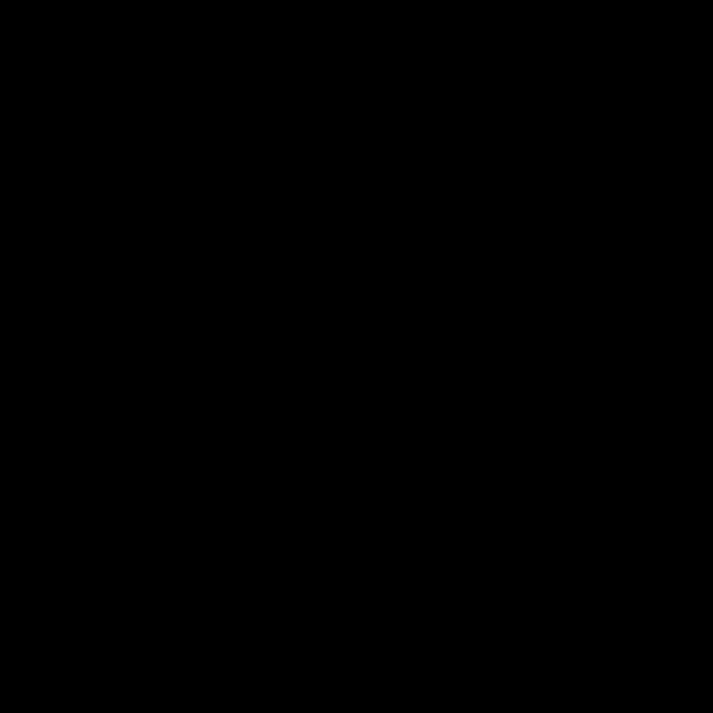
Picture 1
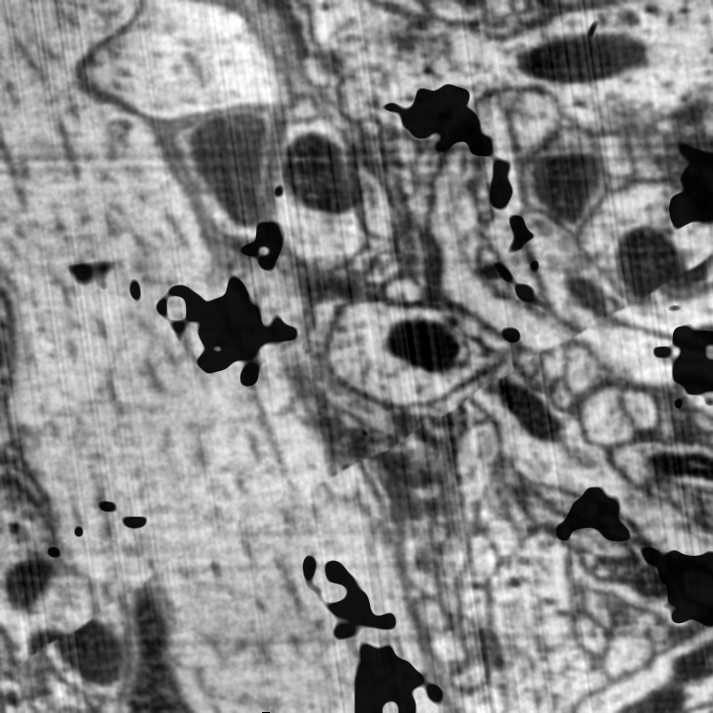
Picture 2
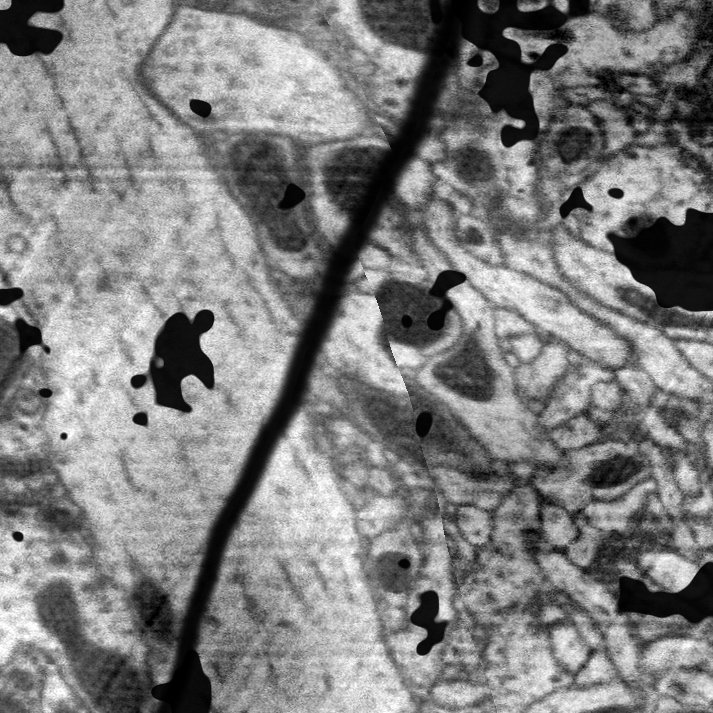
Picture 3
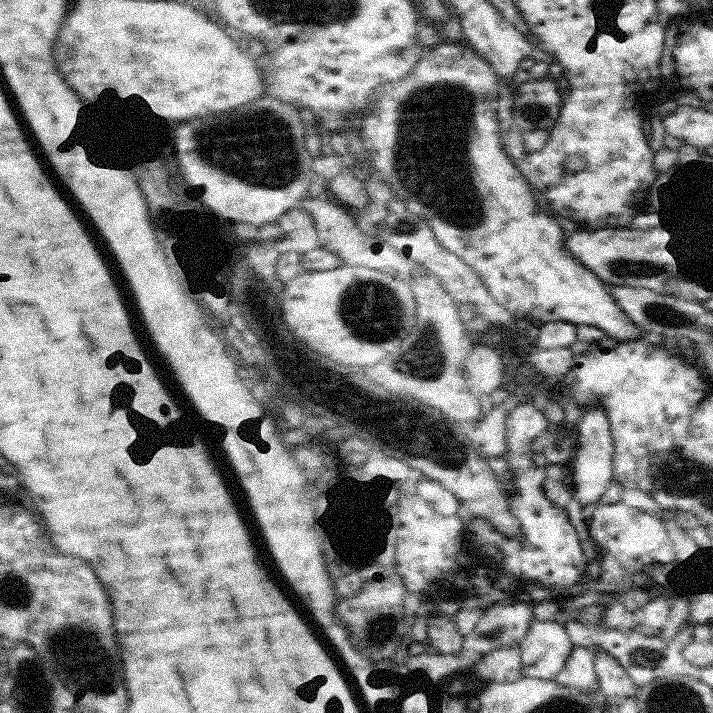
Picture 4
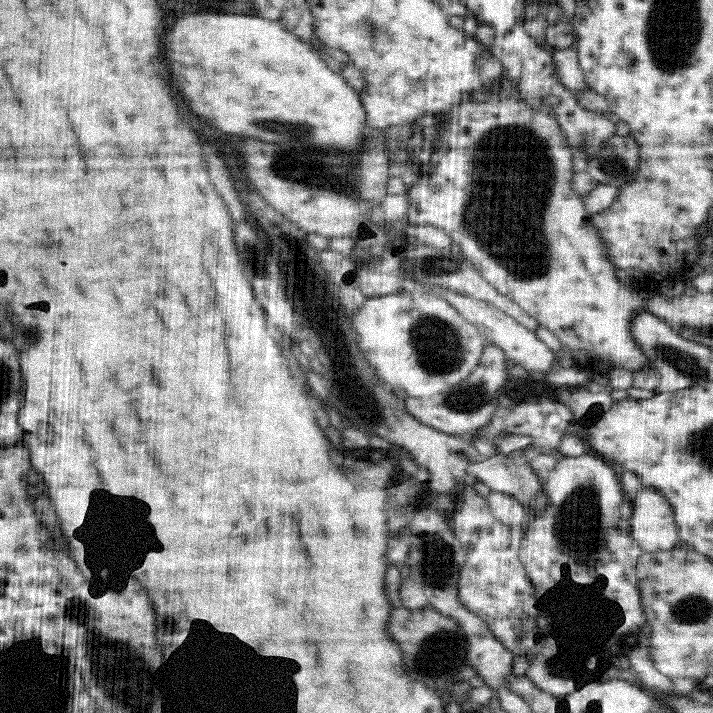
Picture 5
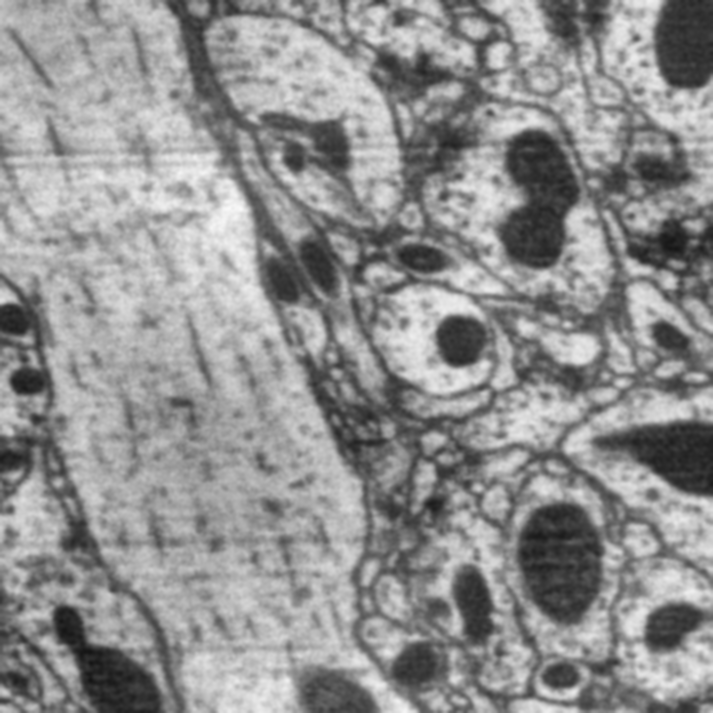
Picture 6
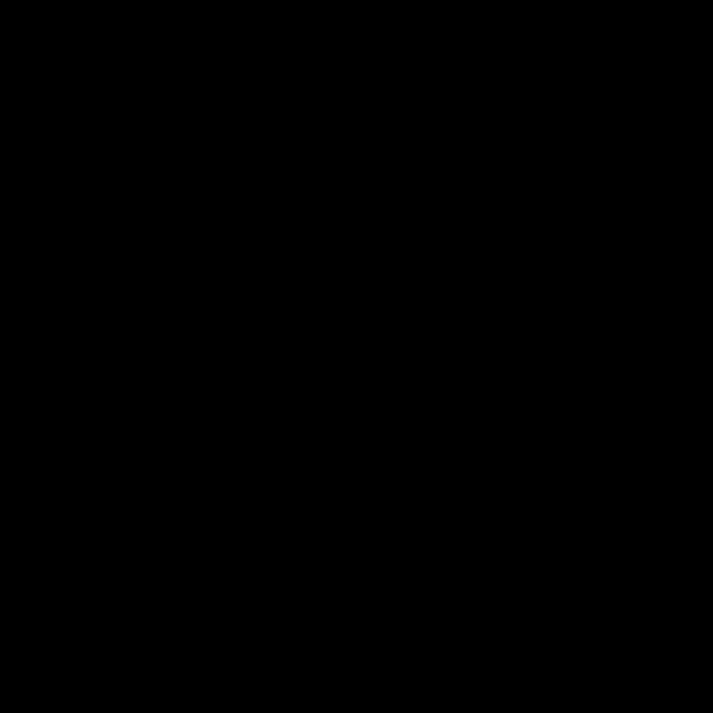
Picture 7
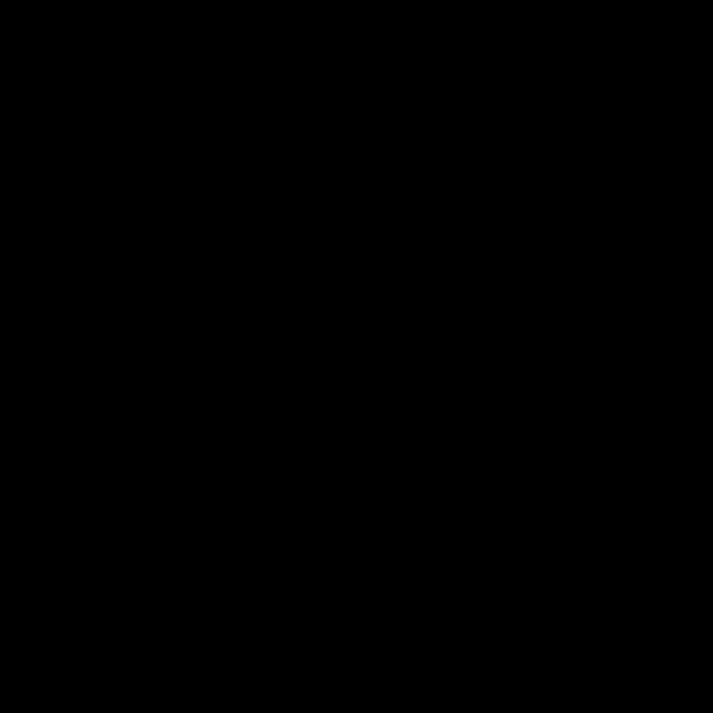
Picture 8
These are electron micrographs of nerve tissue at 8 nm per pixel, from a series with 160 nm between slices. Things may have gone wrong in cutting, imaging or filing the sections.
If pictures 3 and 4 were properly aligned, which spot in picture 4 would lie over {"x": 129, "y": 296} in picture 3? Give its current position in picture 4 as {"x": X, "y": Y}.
{"x": 63, "y": 262}

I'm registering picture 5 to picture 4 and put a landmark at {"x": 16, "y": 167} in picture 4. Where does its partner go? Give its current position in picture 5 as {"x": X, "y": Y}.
{"x": 57, "y": 184}

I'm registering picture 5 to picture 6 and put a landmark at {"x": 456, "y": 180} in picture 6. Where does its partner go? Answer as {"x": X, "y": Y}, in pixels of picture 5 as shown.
{"x": 441, "y": 186}

